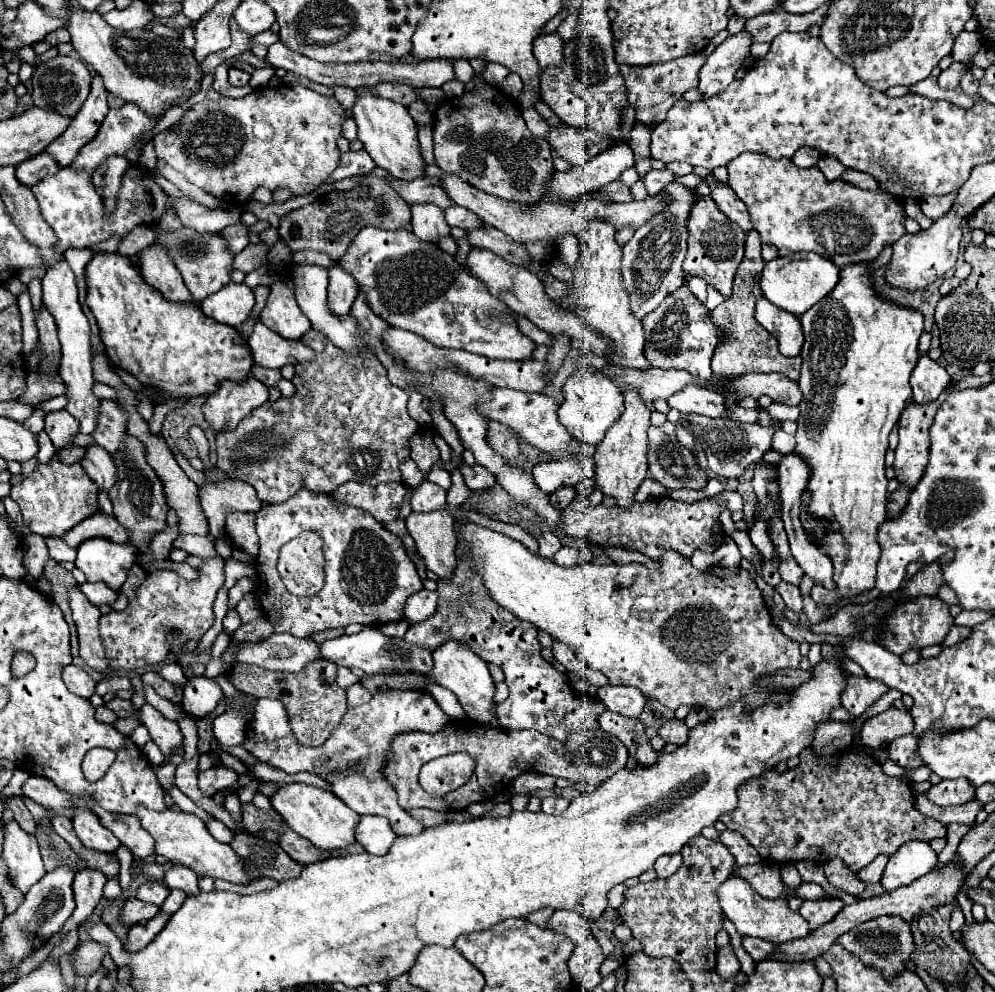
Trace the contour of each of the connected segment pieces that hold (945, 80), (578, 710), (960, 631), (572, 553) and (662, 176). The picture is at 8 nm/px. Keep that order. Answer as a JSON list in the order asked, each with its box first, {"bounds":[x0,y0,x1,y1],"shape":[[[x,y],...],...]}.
[{"bounds":[937,62,971,90],"shape":[[[953,62],[947,70],[943,70],[943,72],[941,72],[941,76],[937,78],[937,82],[939,82],[939,86],[941,86],[943,90],[955,90],[955,88],[959,88],[961,74],[963,74],[963,72],[967,72],[967,70],[971,70],[971,68],[969,68],[969,66],[965,66],[965,64]]]},{"bounds":[405,518,605,744],"shape":[[[469,518],[455,520],[457,566],[451,578],[437,580],[437,592],[439,592],[437,614],[433,614],[431,618],[419,624],[409,626],[405,640],[417,646],[435,650],[437,646],[453,638],[451,628],[459,628],[459,642],[473,648],[475,654],[481,656],[485,662],[499,666],[505,674],[509,698],[497,704],[495,714],[497,714],[497,720],[507,730],[537,730],[549,738],[559,740],[561,744],[565,744],[571,734],[599,730],[597,718],[599,714],[605,712],[605,706],[601,706],[601,700],[587,696],[587,694],[581,696],[571,686],[567,674],[557,672],[551,664],[547,664],[541,658],[541,644],[537,640],[537,628],[531,622],[519,620],[517,616],[501,608],[489,596],[489,590],[485,588],[481,574],[477,574],[473,566],[469,548],[459,534],[467,522]]]},{"bounds":[941,626,971,648],"shape":[[[953,626],[953,628],[949,630],[949,634],[945,636],[945,640],[941,642],[941,646],[943,646],[943,648],[947,648],[947,646],[953,646],[953,644],[959,644],[959,642],[961,642],[961,640],[965,640],[969,634],[971,634],[971,628]]]},{"bounds":[555,546,579,566],"shape":[[[563,546],[557,554],[555,554],[555,562],[559,566],[575,566],[579,558],[579,550],[575,546]]]},{"bounds":[643,170,675,196],"shape":[[[651,170],[645,178],[643,178],[643,182],[645,182],[645,186],[647,186],[647,192],[653,196],[653,194],[659,194],[667,184],[671,184],[675,180],[675,174],[671,172],[671,170]]]}]

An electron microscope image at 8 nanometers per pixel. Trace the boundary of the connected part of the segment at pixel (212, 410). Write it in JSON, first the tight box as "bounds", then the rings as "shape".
{"bounds":[203,374,269,432],"shape":[[[249,374],[249,378],[241,384],[225,380],[215,394],[207,398],[203,404],[205,420],[211,424],[213,432],[235,430],[235,426],[251,414],[253,408],[265,404],[269,400],[269,392],[265,384]]]}

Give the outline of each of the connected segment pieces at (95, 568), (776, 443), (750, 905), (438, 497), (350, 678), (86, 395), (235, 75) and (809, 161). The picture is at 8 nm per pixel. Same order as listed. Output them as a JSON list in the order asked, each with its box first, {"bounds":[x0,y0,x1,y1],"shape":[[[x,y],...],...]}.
[{"bounds":[75,538,139,590],"shape":[[[91,538],[77,548],[75,566],[89,582],[105,582],[109,588],[119,590],[127,580],[127,572],[135,564],[137,554],[139,548],[131,542],[115,544],[107,538]]]},{"bounds":[771,430,795,454],"shape":[[[779,430],[779,432],[773,436],[773,444],[771,444],[771,448],[773,448],[775,452],[787,454],[787,452],[791,452],[791,450],[793,450],[793,444],[795,444],[795,438],[793,438],[791,434],[787,434],[787,432]]]},{"bounds":[717,878,809,944],"shape":[[[727,878],[727,882],[719,886],[717,896],[725,916],[735,924],[741,936],[759,936],[761,940],[781,944],[795,938],[805,938],[809,934],[805,918],[787,906],[787,898],[775,898],[775,900],[761,898],[747,882],[741,882],[741,878]]]},{"bounds":[411,480,447,512],"shape":[[[423,480],[411,496],[411,510],[429,512],[429,510],[445,508],[445,496],[447,496],[447,492],[441,486],[437,486],[429,480]]]},{"bounds":[337,668,359,690],"shape":[[[339,668],[339,672],[337,672],[337,686],[339,688],[347,690],[351,684],[357,684],[357,682],[359,682],[359,678],[349,668]]]},{"bounds":[43,260,99,434],"shape":[[[65,260],[57,262],[57,266],[47,268],[47,274],[43,276],[43,304],[51,314],[55,314],[55,322],[59,328],[59,340],[61,340],[61,368],[59,376],[67,384],[67,396],[71,398],[67,404],[67,410],[81,422],[79,432],[91,434],[97,426],[97,414],[99,414],[99,398],[93,396],[91,386],[93,380],[93,366],[91,366],[91,328],[89,320],[85,318],[79,302],[77,302],[77,286],[75,286],[75,274],[71,272],[69,264]]]},{"bounds":[229,68,249,86],"shape":[[[231,68],[229,70],[229,82],[233,84],[233,86],[247,86],[249,84],[249,74],[247,72],[243,72],[243,70],[239,70],[239,68]]]},{"bounds":[791,146,821,168],"shape":[[[803,146],[794,154],[791,160],[800,168],[809,168],[816,165],[820,157],[821,154],[814,148]]]}]

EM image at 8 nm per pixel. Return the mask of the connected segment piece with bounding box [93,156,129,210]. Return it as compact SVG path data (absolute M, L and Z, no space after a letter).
M111 156L95 168L93 184L97 186L97 192L105 198L107 210L113 210L115 206L115 196L119 192L121 176L127 170L127 166L129 166L129 160L125 156Z

